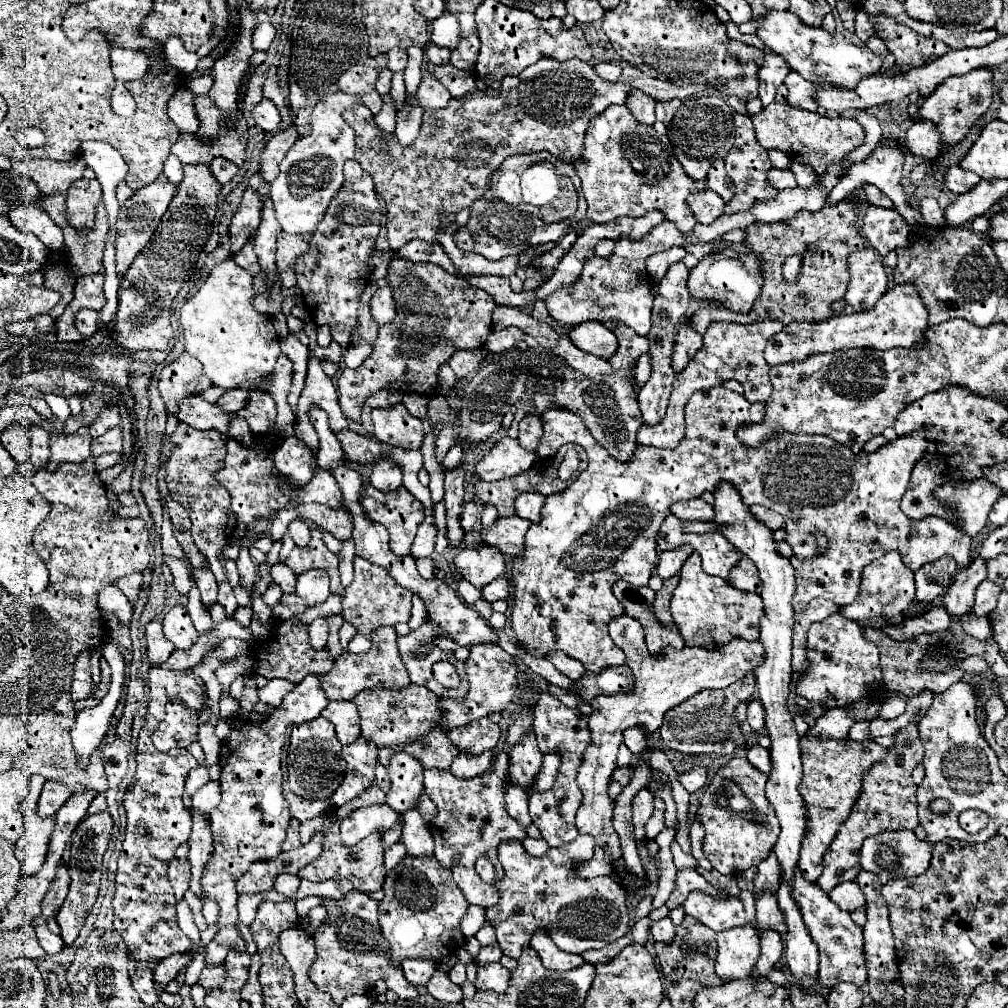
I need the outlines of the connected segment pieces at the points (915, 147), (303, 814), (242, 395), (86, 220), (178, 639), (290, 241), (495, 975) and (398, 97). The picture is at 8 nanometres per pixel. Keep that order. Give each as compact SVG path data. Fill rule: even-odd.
M915 122L907 132L903 142L899 142L901 148L907 148L915 158L935 160L937 148L939 148L939 132L933 122Z
M293 794L293 800L289 804L289 812L293 818L297 818L299 822L307 822L311 818L315 818L317 814L325 812L327 808L331 808L329 800L305 800L297 794Z
M227 390L219 400L217 400L217 406L221 406L221 410L233 414L233 412L239 412L241 406L245 406L247 402L247 394L249 390Z
M79 178L67 188L67 202L65 202L65 218L67 224L75 230L93 230L95 206L101 198L101 186L97 180Z
M173 606L165 618L163 618L163 632L165 632L165 638L169 642L173 642L175 648L191 648L199 634L197 630L193 628L193 622L187 614L187 608L185 606Z
M281 232L277 238L277 270L283 280L283 288L295 286L295 262L301 254L309 250L309 242L303 236L293 236Z
M499 962L497 964L485 964L485 966L477 968L477 978L475 978L477 990L505 992L507 986L509 986L509 970L503 968Z
M395 72L391 80L391 90L389 90L391 100L395 102L395 112L401 112L403 100L405 100L405 84L403 84L403 72Z

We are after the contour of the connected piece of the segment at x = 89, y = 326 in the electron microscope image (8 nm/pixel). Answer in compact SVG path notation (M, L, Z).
M79 310L75 314L75 328L85 336L93 336L97 332L97 312Z

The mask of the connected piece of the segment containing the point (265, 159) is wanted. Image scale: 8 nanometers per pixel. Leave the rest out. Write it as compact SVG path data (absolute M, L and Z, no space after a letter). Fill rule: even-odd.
M295 126L275 134L263 148L259 154L259 176L263 178L263 182L273 182L279 174L279 162L285 158L287 150L297 142L297 130Z

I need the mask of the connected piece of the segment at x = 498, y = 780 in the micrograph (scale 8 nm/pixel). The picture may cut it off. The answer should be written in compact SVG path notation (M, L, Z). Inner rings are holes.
M531 680L525 682L523 688L523 696L521 696L521 708L513 714L513 726L509 728L509 736L505 742L505 748L497 754L495 762L493 762L493 772L491 774L481 774L475 778L459 779L455 778L449 770L425 770L425 794L437 804L439 808L439 816L431 822L431 834L435 840L435 856L439 860L441 866L449 868L453 872L453 880L457 882L457 886L461 888L461 892L465 894L469 904L475 906L483 906L489 908L493 904L497 904L497 888L493 884L483 882L481 878L477 878L475 874L475 862L479 856L487 856L493 866L495 866L495 880L499 882L503 878L503 870L501 864L497 860L497 846L499 842L511 838L511 840L523 840L527 836L525 828L509 818L505 806L503 806L503 780L509 774L509 748L515 746L519 742L519 738L523 736L523 732L527 728L533 726L533 704L535 704L535 696L537 690L531 688ZM461 854L459 866L453 868L453 856Z

